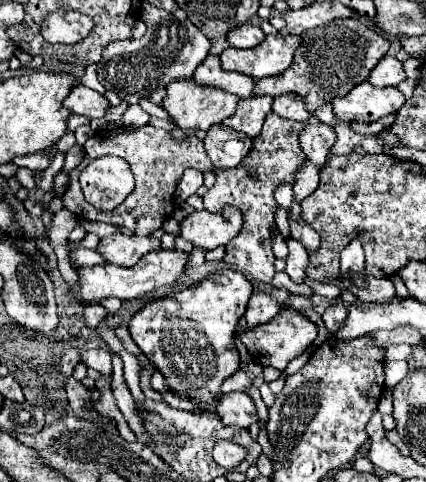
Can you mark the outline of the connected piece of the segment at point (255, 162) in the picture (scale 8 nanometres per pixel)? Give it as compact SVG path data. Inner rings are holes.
M268 113L258 137L252 139L250 153L240 161L234 169L216 171L216 183L208 193L202 197L204 209L210 213L222 211L226 205L236 207L242 213L244 225L242 231L226 245L224 263L242 275L250 275L260 283L272 283L274 277L274 253L272 253L272 229L276 227L276 209L278 203L274 201L274 191L282 183L294 185L296 173L302 169L306 155L300 149L300 133L306 123L280 119L276 113Z

